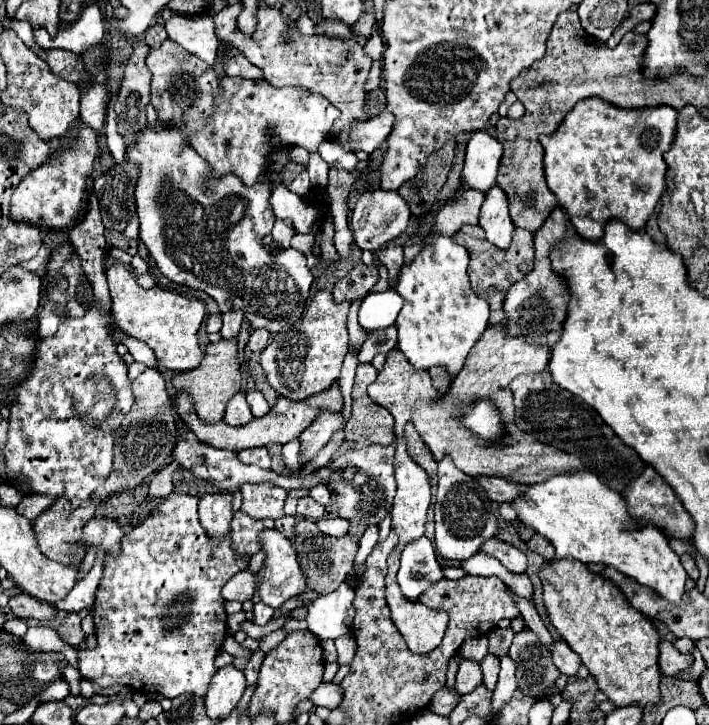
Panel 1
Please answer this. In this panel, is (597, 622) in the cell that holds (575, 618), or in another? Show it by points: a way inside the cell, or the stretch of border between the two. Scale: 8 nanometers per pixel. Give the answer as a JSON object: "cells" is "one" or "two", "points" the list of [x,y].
{"cells":"one","points":[[586,619]]}

